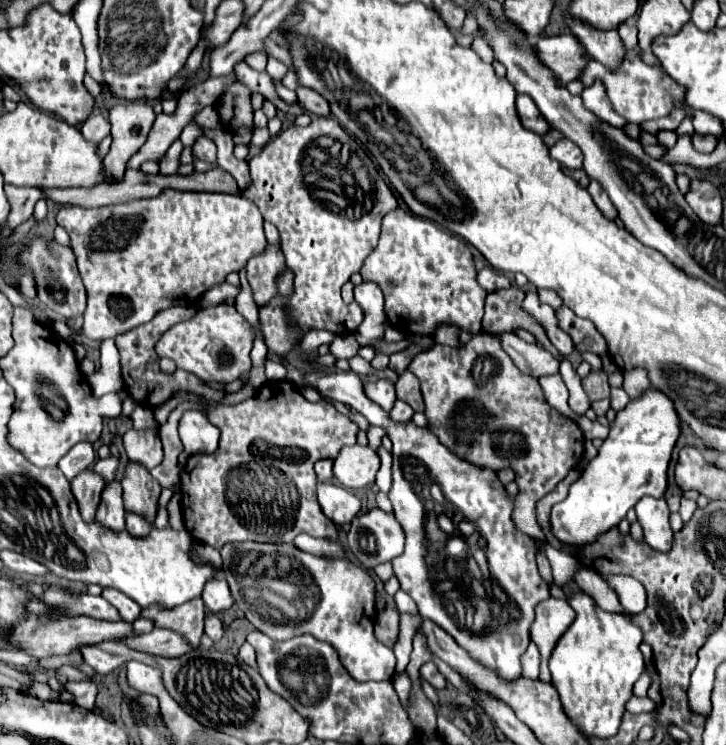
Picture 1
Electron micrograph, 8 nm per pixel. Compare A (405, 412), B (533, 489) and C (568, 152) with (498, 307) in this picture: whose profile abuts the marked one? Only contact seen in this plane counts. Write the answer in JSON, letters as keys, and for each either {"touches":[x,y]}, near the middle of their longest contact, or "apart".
{"A":"apart","B":{"touches":[491,333]},"C":"apart"}

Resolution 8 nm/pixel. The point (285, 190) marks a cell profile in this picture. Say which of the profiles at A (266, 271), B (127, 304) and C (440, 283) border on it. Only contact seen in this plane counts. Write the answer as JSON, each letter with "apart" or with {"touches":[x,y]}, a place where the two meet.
{"A":{"touches":[283,255]},"B":{"touches":[255,204]},"C":{"touches":[378,237]}}

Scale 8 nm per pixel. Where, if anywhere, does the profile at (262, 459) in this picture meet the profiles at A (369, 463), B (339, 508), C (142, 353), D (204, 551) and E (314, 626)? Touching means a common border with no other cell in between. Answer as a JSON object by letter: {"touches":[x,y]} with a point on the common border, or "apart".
{"A":{"touches":[344,447]},"B":{"touches":[321,508]},"C":{"touches":[196,395]},"D":{"touches":[206,544]},"E":{"touches":[256,541]}}

